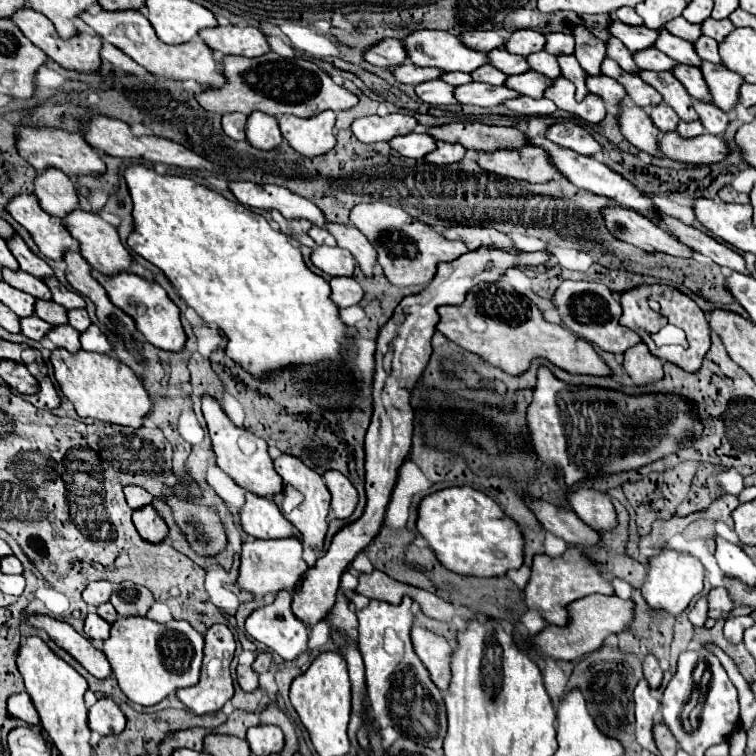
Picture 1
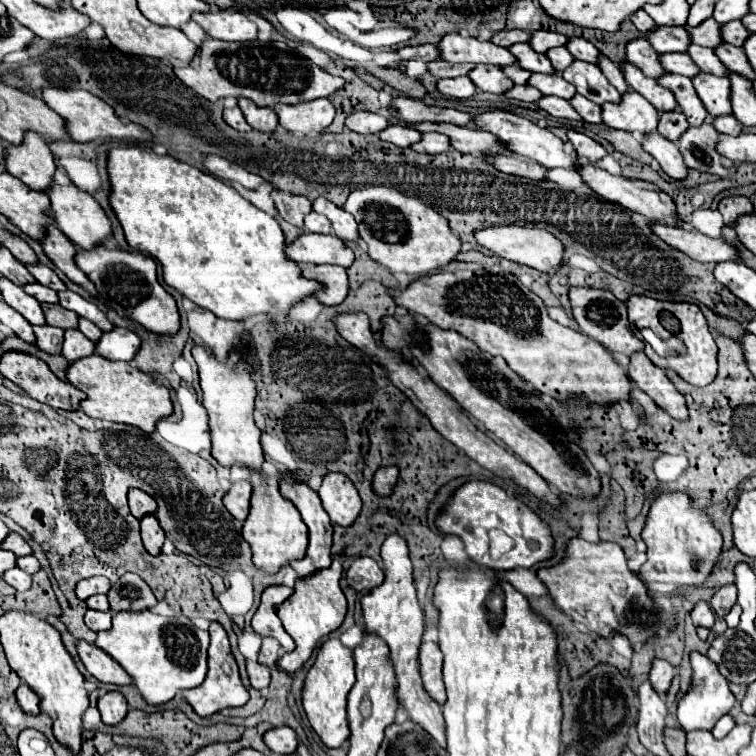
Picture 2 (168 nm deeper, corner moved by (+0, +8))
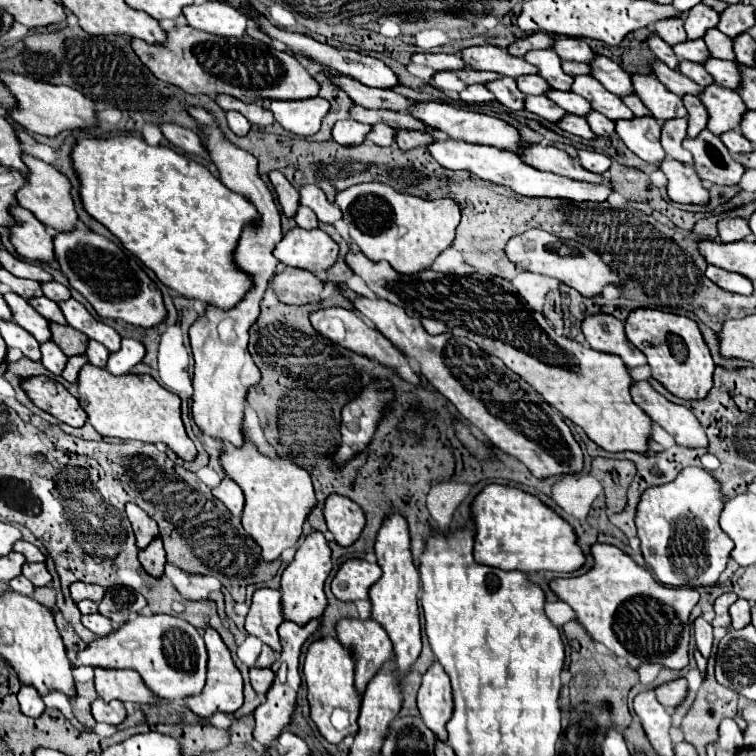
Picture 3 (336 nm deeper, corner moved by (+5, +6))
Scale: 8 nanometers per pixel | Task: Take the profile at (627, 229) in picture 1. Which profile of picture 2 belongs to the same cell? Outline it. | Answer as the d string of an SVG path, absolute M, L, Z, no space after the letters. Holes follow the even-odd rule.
M651 224L649 226L655 236L659 236L671 248L691 256L697 262L725 262L737 260L737 252L731 244L723 240L713 240L701 232L687 232L681 228L671 228L665 224Z

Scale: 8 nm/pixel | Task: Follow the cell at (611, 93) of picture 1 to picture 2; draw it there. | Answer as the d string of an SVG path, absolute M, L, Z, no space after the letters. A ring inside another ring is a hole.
M635 90L621 94L621 100L617 104L605 102L601 108L603 108L603 122L607 126L641 134L653 132L657 128L655 122L659 120L659 112Z

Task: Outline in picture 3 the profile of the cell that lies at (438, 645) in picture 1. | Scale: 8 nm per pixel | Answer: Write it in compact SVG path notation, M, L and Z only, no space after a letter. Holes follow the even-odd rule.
M434 662L430 670L424 674L420 692L418 692L418 710L426 726L434 732L434 736L446 742L446 722L452 718L452 688L450 680L446 680L446 672L442 666Z

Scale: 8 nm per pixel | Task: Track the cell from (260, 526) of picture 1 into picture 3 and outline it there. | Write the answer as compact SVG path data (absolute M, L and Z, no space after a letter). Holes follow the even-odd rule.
M228 476L220 482L218 488L212 490L212 494L224 502L224 506L234 514L234 516L240 516L242 514L242 508L244 508L244 494L240 490L240 486L230 480Z

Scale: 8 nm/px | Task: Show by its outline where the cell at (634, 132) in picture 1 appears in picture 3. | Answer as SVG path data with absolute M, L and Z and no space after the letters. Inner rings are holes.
M664 160L660 164L660 170L668 178L668 196L674 202L680 204L708 204L710 202L710 192L702 186L700 176L692 166L678 164L676 160Z

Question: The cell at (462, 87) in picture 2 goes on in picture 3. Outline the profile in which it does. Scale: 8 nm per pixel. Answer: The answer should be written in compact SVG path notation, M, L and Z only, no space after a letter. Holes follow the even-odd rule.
M468 86L466 90L462 90L460 92L460 98L464 100L464 102L468 102L468 104L472 104L472 102L476 102L476 104L482 104L482 102L496 102L494 100L494 94L486 88L486 86Z

